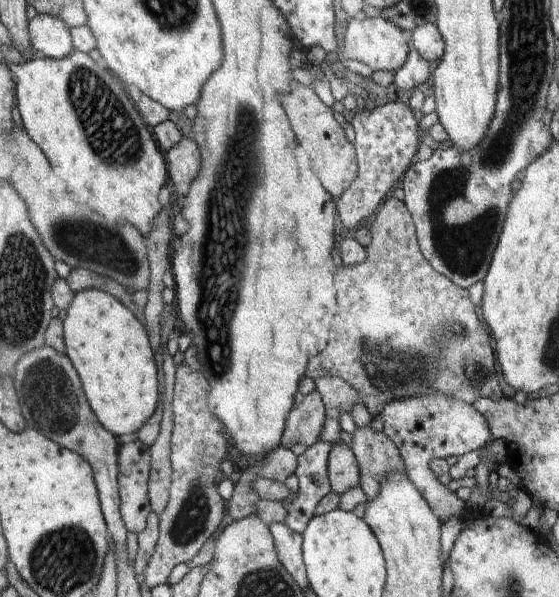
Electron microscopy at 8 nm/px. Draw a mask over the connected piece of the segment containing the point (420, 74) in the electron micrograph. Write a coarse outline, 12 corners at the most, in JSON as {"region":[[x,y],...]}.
{"region":[[408,36],[406,63],[395,73],[400,89],[422,88],[430,82],[430,64]]}

